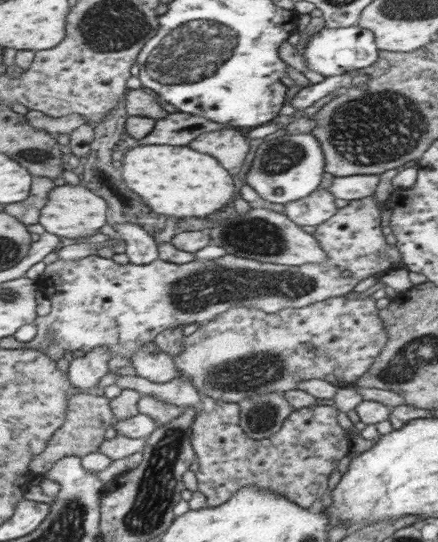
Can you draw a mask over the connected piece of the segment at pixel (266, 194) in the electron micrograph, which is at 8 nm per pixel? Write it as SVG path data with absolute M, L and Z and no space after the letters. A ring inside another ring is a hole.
M311 132L286 133L277 138L264 138L264 142L258 145L246 174L246 185L264 201L284 206L317 191L324 172L327 172L326 161L316 137Z

